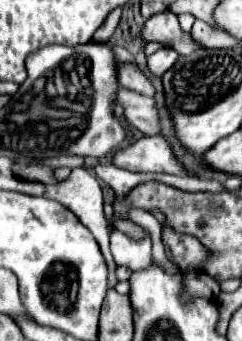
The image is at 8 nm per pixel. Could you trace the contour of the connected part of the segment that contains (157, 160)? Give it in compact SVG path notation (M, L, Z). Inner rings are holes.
M141 137L137 139L133 145L121 149L115 157L113 157L113 163L121 169L127 169L127 171L133 171L133 173L169 173L169 175L175 175L175 177L197 177L195 173L191 173L183 161L179 157L175 157L173 153L173 147L169 145L169 141L165 137Z

